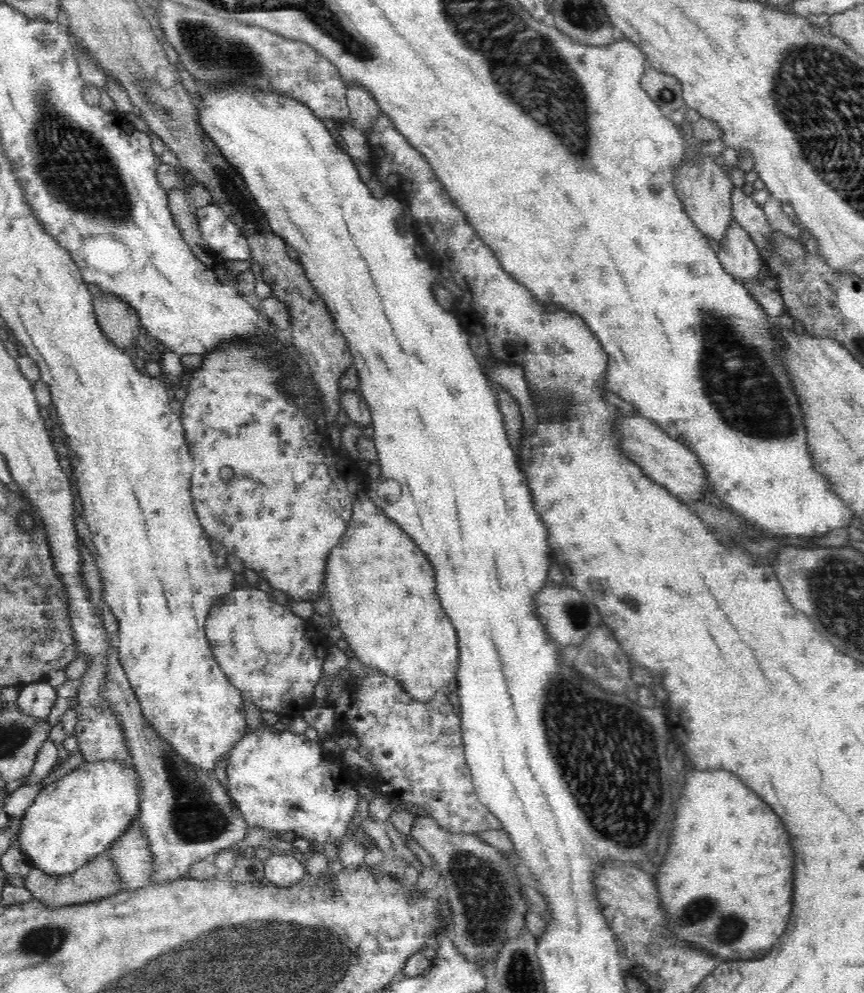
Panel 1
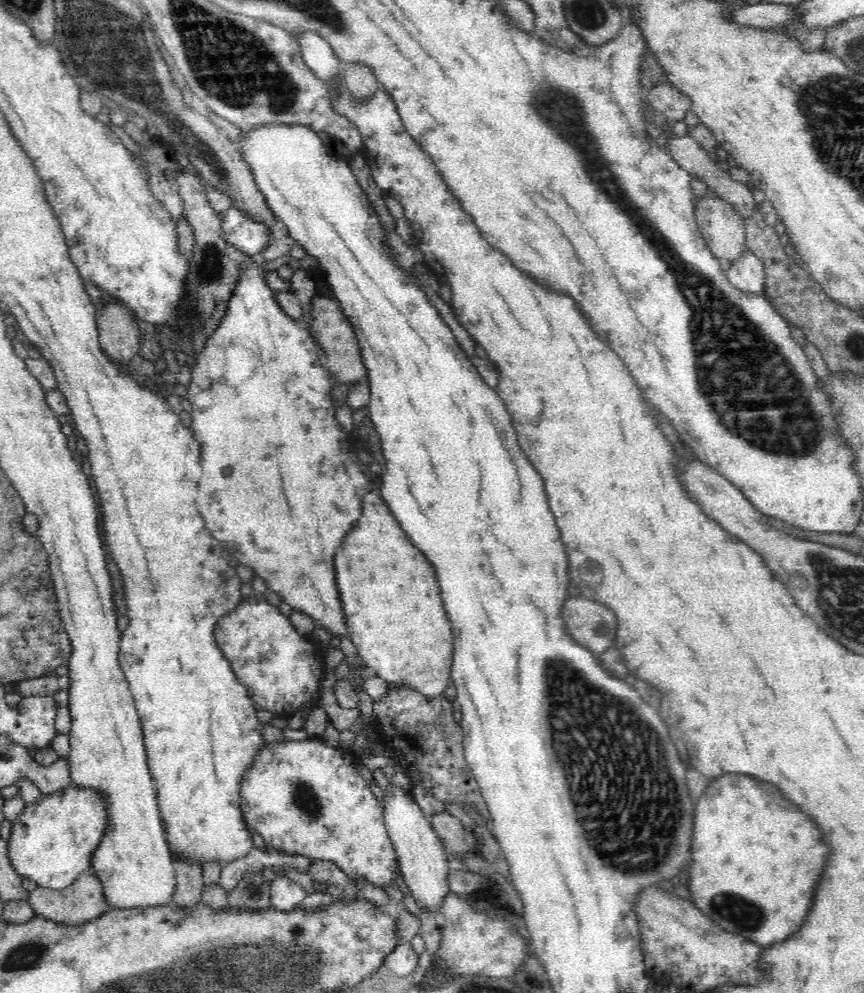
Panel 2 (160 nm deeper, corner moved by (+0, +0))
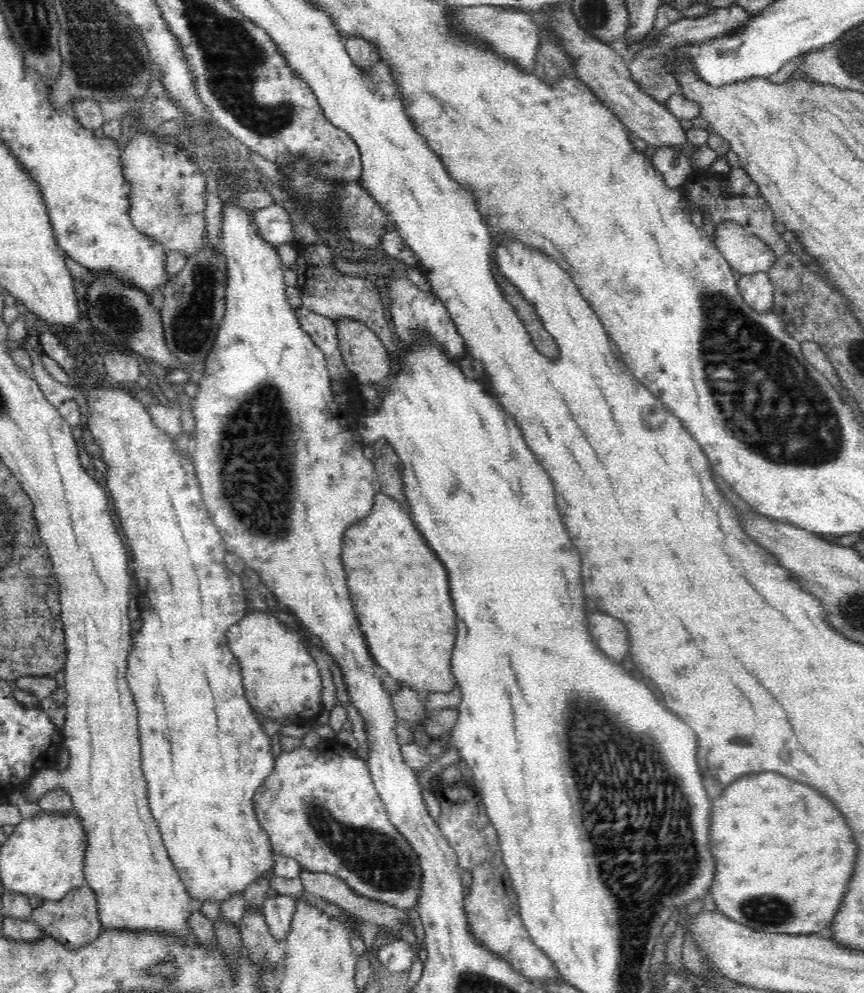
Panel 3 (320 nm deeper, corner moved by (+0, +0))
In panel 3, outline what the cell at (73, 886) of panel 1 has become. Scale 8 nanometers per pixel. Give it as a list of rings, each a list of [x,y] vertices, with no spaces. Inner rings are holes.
[[[86,884],[81,887],[72,889],[66,898],[60,901],[44,901],[42,906],[36,908],[32,912],[33,922],[40,928],[40,931],[45,936],[49,938],[54,938],[57,942],[64,945],[68,949],[79,949],[84,945],[98,940],[102,933],[104,932],[100,925],[99,911],[97,908],[97,897],[96,893],[92,891],[92,888],[88,887]]]

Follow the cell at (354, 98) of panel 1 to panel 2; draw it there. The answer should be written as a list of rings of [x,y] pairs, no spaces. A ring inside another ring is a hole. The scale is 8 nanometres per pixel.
[[[346,62],[343,67],[345,88],[356,101],[364,101],[364,98],[372,96],[380,87],[371,66],[359,62]]]

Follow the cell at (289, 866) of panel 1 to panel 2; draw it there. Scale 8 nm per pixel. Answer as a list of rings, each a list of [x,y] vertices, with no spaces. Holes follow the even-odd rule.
[[[278,874],[271,883],[269,905],[272,910],[292,914],[296,908],[300,907],[300,902],[304,901],[304,898],[304,889],[284,874]]]

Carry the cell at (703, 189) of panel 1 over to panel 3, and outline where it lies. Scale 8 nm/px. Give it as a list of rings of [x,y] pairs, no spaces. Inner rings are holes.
[[[726,221],[717,228],[714,246],[733,270],[742,275],[769,274],[776,264],[776,255],[763,240],[732,221]]]

